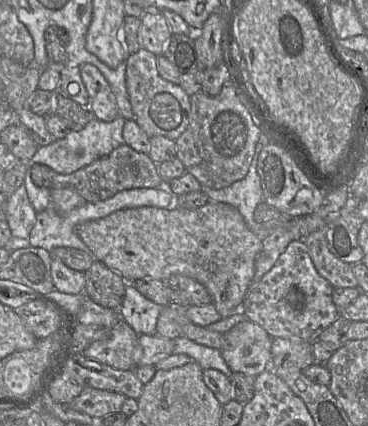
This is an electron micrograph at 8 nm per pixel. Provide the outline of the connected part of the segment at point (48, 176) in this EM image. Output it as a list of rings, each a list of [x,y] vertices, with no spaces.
[[[125,143],[108,155],[68,175],[59,174],[46,165],[35,165],[31,170],[31,178],[38,187],[72,189],[87,202],[102,202],[123,190],[157,188],[165,183],[157,172],[157,164],[148,154],[137,152]]]

